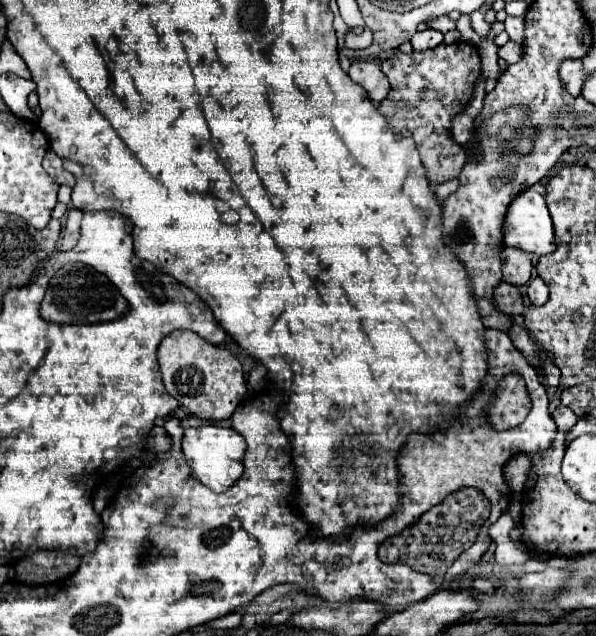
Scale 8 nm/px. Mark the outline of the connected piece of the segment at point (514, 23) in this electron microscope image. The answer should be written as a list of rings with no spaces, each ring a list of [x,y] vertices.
[[[508,16],[504,20],[504,24],[506,24],[506,32],[508,32],[510,40],[516,42],[516,44],[522,44],[524,42],[524,18]]]

